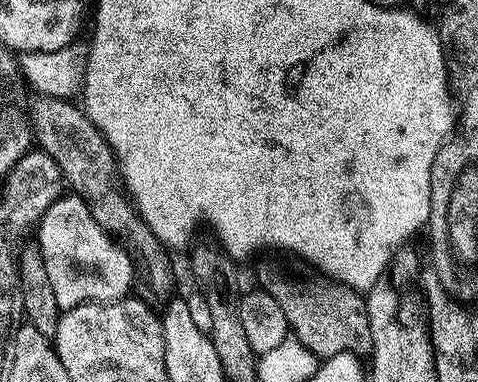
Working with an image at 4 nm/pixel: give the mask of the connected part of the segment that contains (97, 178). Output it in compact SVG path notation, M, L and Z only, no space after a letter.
M40 94L34 98L31 108L29 104L34 143L63 171L66 187L83 199L85 206L89 206L93 218L97 218L97 226L101 226L101 230L108 232L127 251L138 283L143 283L138 295L152 306L166 305L175 288L175 276L171 273L172 253L159 241L157 234L149 230L131 203L109 142L99 133L99 127L88 118L86 111L80 105L78 108L71 104L70 99Z

